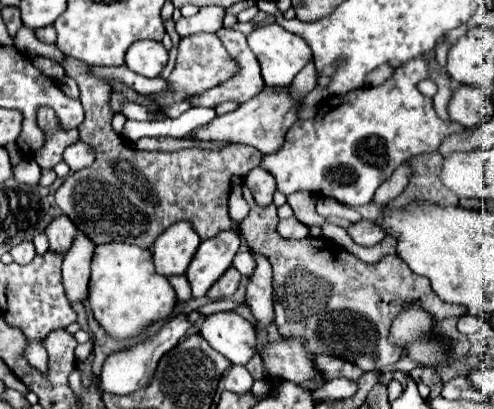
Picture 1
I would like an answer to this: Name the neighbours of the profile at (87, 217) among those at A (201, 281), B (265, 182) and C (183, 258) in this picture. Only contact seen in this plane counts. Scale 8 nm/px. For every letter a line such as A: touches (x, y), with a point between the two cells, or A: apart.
A: touches (219, 232)
B: touches (249, 171)
C: touches (188, 222)

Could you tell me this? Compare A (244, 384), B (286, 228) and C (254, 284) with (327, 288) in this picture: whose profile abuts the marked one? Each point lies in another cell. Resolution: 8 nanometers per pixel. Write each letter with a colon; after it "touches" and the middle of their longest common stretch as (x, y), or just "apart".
A: apart
B: touches (287, 238)
C: touches (271, 281)

